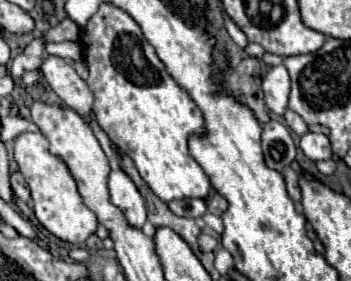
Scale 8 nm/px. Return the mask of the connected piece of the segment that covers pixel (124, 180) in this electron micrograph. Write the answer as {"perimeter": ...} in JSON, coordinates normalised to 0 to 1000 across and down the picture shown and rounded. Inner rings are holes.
{"perimeter":[[[271,423],[259,438],[282,509],[293,516],[299,552],[316,573],[316,623],[311,623],[311,680],[316,680],[316,715],[345,737],[345,751],[356,751],[356,772],[368,779],[368,794],[379,794],[379,808],[407,808],[407,794],[419,786],[419,751],[413,751],[413,715],[402,701],[402,687],[390,680],[385,651],[373,644],[373,630],[345,609],[339,566],[328,552],[328,537],[311,523],[311,495],[305,480],[276,452]]]}

